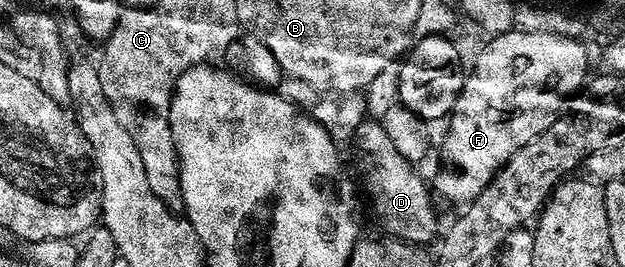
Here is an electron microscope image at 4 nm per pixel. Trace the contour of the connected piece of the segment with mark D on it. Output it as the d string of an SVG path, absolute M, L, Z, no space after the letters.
M380 120L361 122L359 128L355 128L351 146L357 149L357 166L361 169L361 182L365 185L366 192L369 193L369 202L373 205L373 210L377 213L382 228L385 229L382 231L386 235L400 238L402 242L429 244L431 241L430 243L432 243L438 237L439 229L437 230L437 210L433 207L434 195L431 193L430 183L428 186L421 179L421 174L417 171L420 169L414 163L403 160L403 156L399 156L399 151L395 149L395 143L387 136Z

